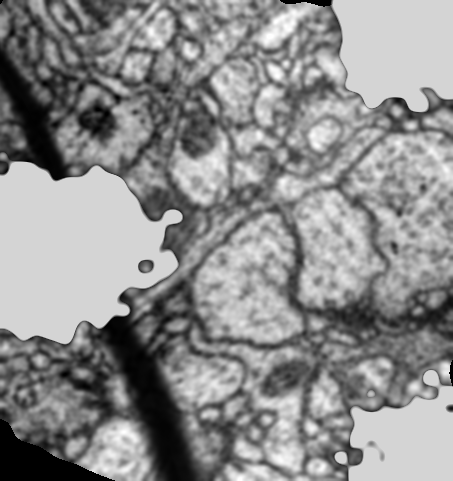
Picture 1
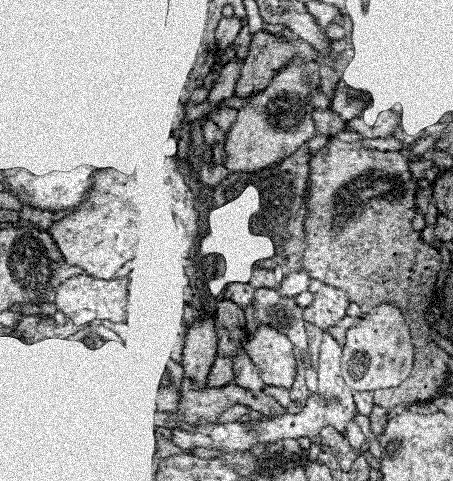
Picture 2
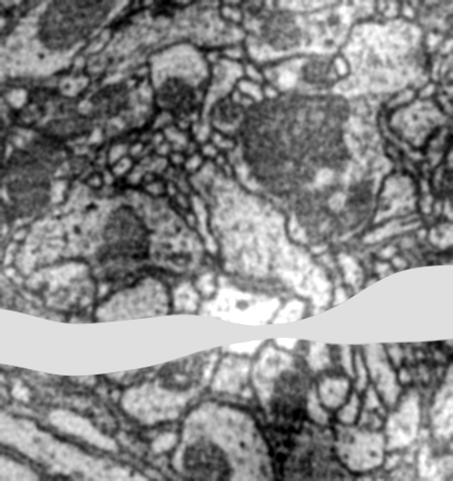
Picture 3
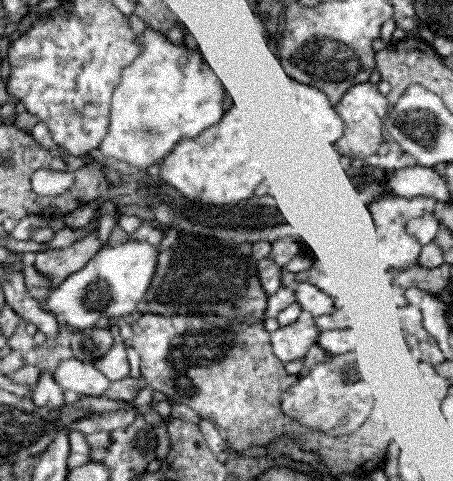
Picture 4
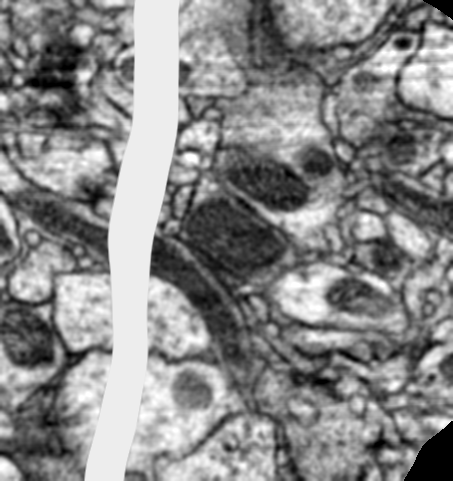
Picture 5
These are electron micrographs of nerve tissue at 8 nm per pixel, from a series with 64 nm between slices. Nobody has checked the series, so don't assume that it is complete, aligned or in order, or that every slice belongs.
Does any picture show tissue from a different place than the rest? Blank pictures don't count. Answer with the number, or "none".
3

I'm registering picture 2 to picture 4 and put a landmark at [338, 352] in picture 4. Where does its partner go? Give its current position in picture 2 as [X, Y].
[339, 350]

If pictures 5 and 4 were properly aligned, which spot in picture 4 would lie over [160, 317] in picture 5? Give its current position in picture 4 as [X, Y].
[216, 168]

